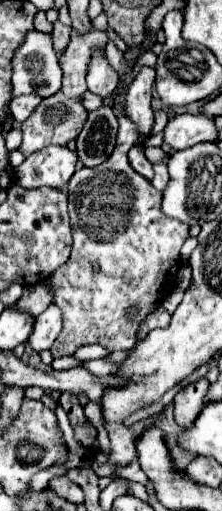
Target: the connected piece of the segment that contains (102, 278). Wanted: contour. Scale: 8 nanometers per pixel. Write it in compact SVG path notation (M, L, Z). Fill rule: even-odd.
M121 90L121 94L119 94L117 100L115 100L115 106L113 106L115 114L119 116L117 146L115 146L113 154L109 156L109 160L105 160L105 162L103 162L101 166L97 166L97 168L79 168L79 170L71 176L71 180L69 180L69 216L71 216L71 228L73 228L73 250L71 250L69 260L67 260L63 266L59 266L59 270L55 270L55 274L51 274L51 278L49 278L51 286L55 288L55 304L57 304L57 306L61 308L61 312L63 312L63 330L61 330L61 334L57 336L57 340L55 340L53 346L51 346L53 358L71 356L71 354L75 354L75 350L77 350L79 346L85 346L85 344L101 344L101 346L105 346L105 348L111 350L111 352L133 348L135 342L137 342L137 328L139 328L139 324L145 320L147 314L151 314L151 310L155 310L155 308L159 306L159 302L163 300L163 296L169 294L165 286L169 286L171 264L173 264L173 286L175 286L175 274L177 274L177 270L179 270L179 250L181 250L183 242L187 240L189 226L183 224L183 222L175 222L173 218L167 218L167 216L159 210L159 206L161 206L161 192L155 190L155 188L151 186L151 182L145 180L141 174L135 174L135 170L131 170L131 166L129 166L129 162L127 162L127 150L137 142L139 136L135 134L135 126L131 126L131 122L127 122L127 118L123 118L123 110L121 110L121 106L123 106L123 94L125 94L125 90ZM133 306L137 306L137 312L129 316L129 308L133 308Z

